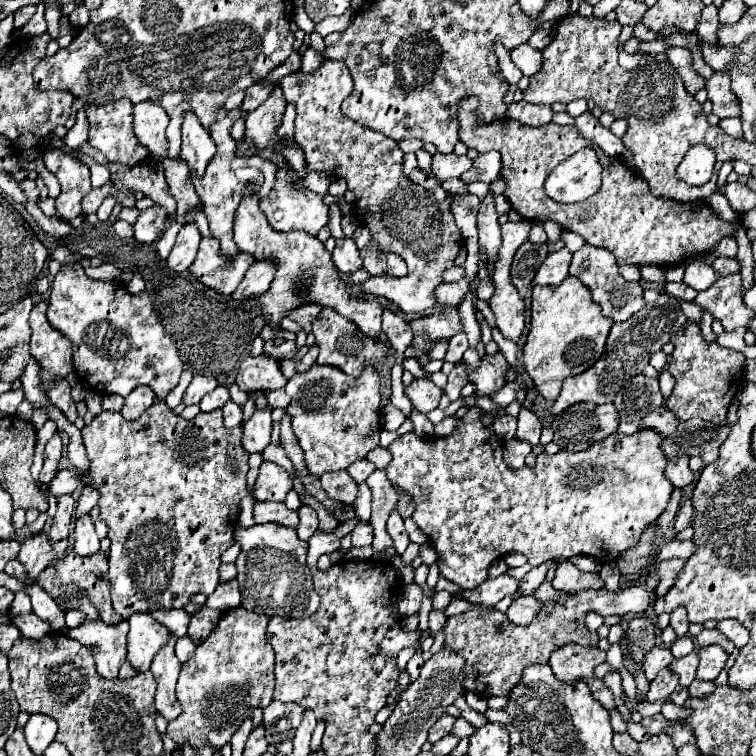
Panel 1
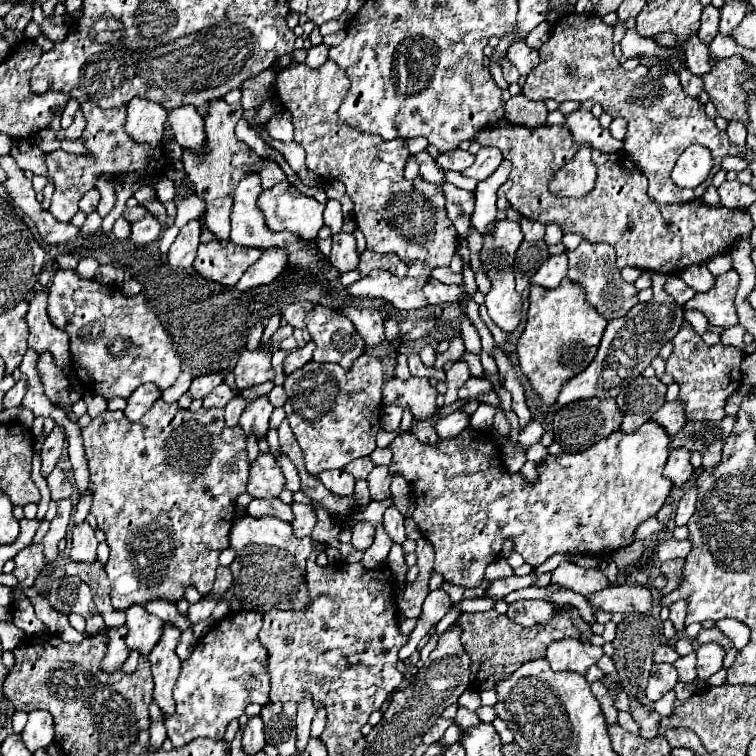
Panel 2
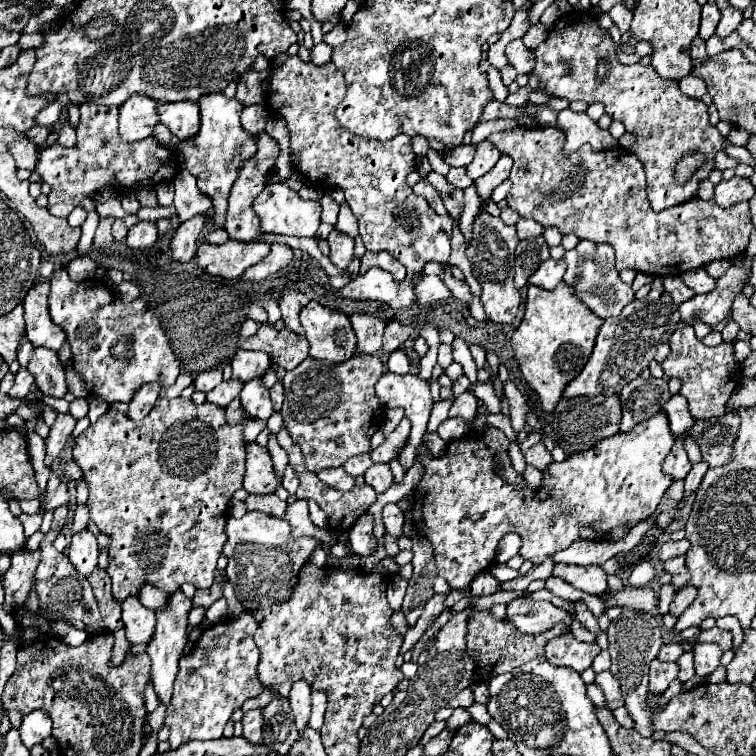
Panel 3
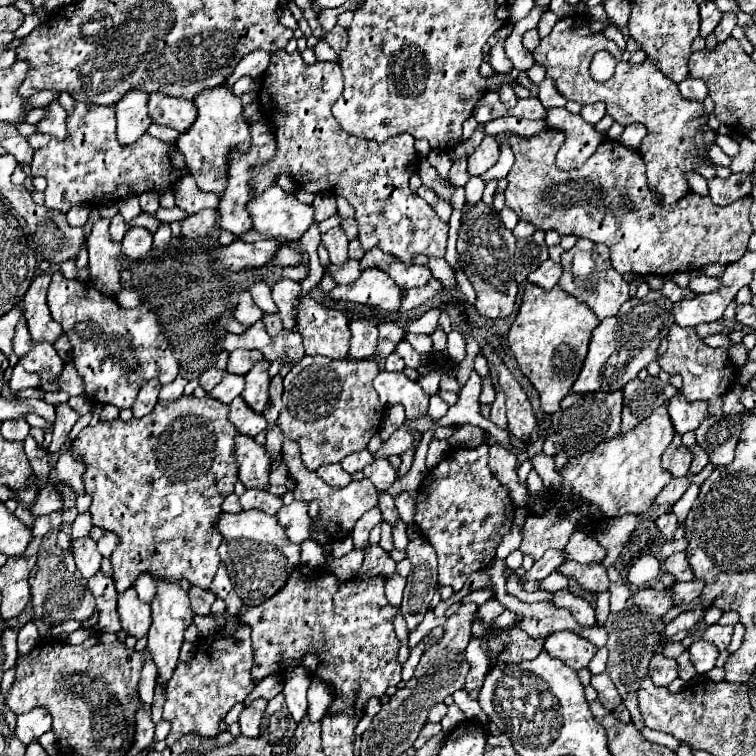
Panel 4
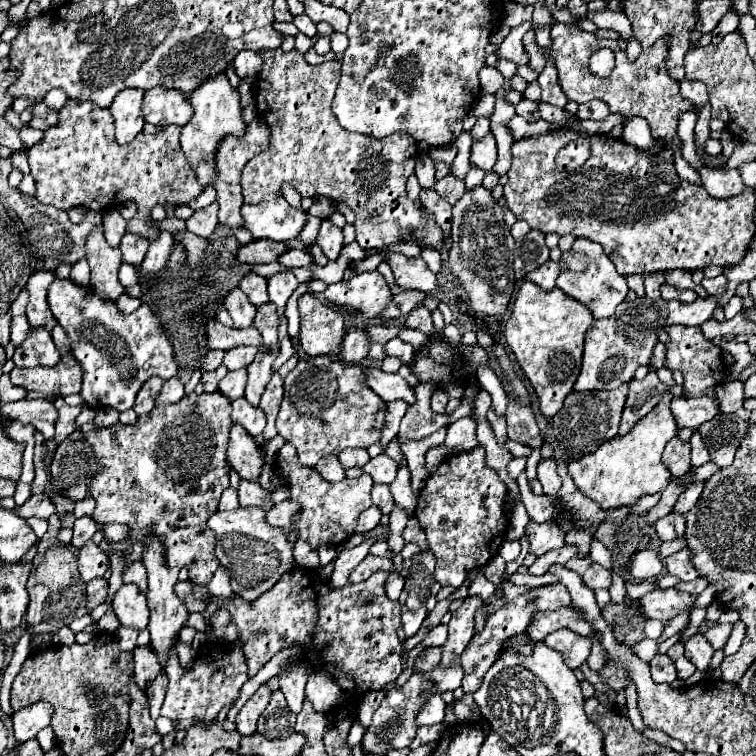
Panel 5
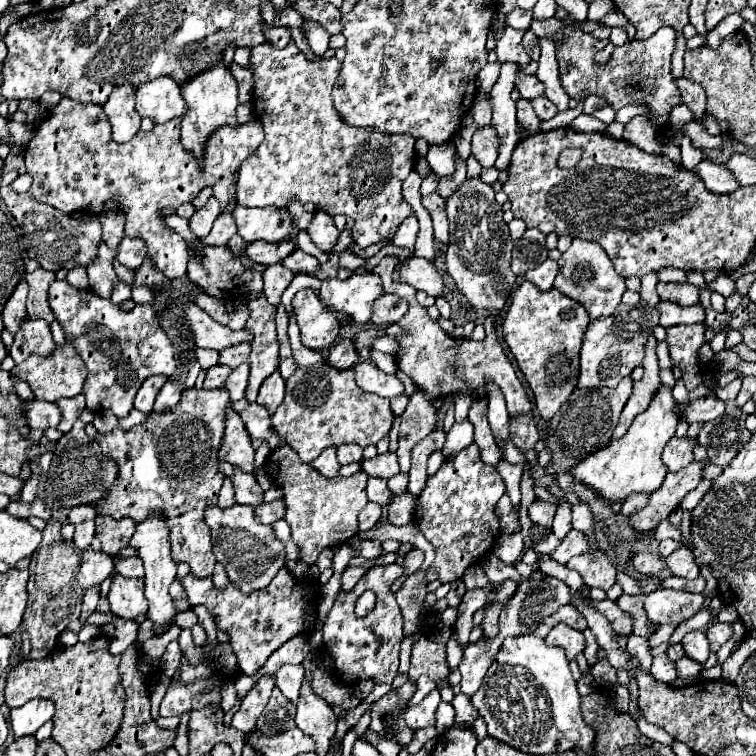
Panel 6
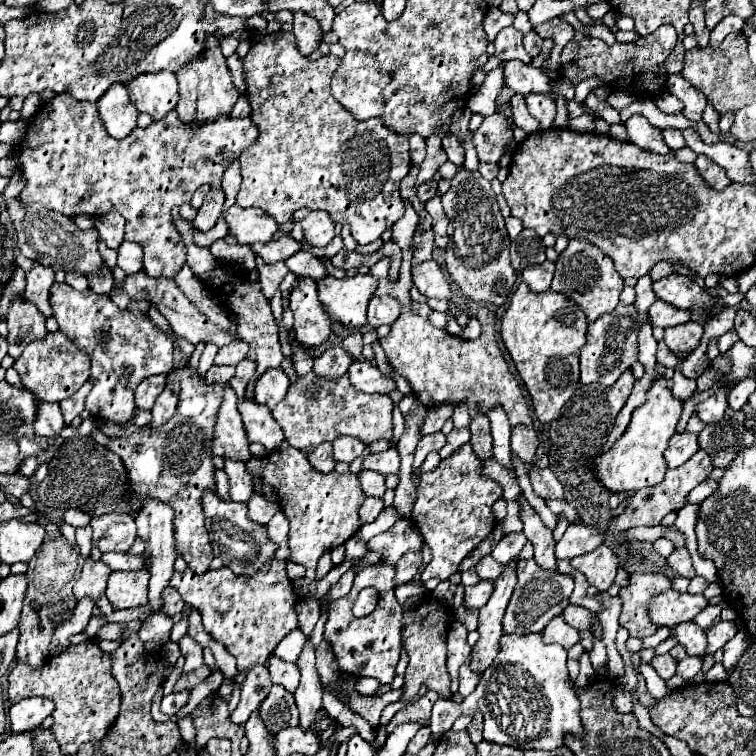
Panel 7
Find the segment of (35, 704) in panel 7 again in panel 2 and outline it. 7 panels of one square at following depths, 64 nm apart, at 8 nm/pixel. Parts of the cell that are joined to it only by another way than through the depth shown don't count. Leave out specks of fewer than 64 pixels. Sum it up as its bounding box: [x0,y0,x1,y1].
[22,712,54,752]

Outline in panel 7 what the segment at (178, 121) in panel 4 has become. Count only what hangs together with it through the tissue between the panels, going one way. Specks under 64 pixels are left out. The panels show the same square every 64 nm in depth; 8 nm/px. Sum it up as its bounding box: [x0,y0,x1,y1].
[126,70,178,120]

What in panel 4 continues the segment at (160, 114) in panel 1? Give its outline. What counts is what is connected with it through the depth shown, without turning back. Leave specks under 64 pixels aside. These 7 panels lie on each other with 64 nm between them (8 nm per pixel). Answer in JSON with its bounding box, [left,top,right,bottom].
[116,90,152,144]

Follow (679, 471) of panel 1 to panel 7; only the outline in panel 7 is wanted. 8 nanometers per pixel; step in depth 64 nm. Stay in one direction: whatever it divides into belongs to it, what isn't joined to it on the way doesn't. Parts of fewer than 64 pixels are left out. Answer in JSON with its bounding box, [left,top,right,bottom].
[664,432,698,468]

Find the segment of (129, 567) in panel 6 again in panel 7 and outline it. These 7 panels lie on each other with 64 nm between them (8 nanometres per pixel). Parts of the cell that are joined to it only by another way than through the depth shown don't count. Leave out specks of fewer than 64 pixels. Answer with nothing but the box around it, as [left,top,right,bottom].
[102,552,144,570]

